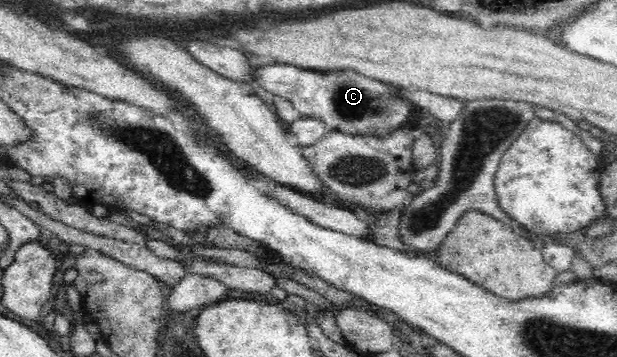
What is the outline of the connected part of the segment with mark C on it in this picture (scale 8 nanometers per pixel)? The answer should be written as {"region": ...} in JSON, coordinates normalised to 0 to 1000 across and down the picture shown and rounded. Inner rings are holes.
{"region":[[[311,115],[305,120],[301,137],[323,176],[368,221],[389,230],[399,246],[404,230],[413,230],[425,244],[428,261],[467,277],[493,328],[522,336],[532,364],[619,387],[627,378],[626,373],[635,373],[639,361],[665,356],[671,297],[652,286],[645,246],[639,238],[626,238],[587,204],[485,193],[480,182],[444,179],[412,188],[395,143],[376,132],[353,132],[334,115]]]}

